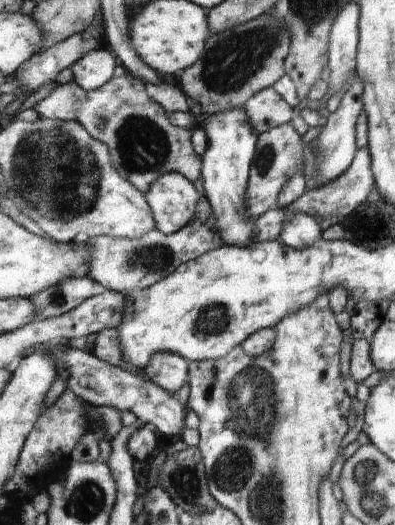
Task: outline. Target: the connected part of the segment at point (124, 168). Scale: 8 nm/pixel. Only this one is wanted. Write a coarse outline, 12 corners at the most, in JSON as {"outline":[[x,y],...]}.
{"outline":[[128,73],[93,91],[57,83],[34,109],[80,123],[147,193],[175,172],[194,184],[192,130],[169,123]]}

